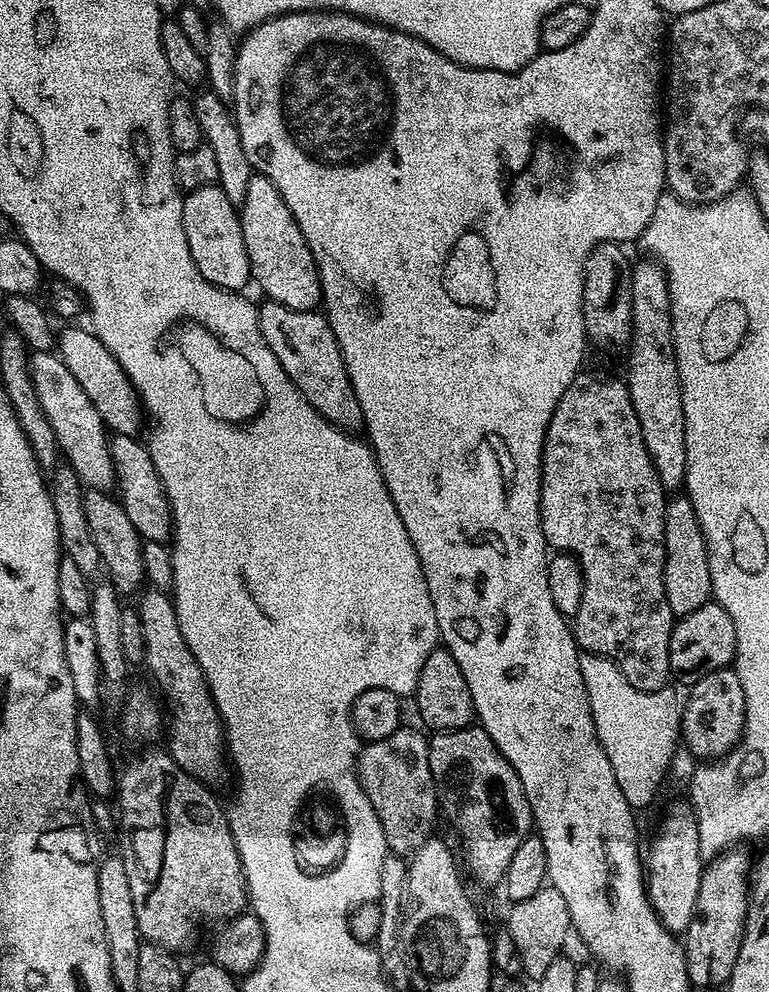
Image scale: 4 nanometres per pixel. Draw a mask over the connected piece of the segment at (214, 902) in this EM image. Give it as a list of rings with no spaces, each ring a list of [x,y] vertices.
[[[152,748],[149,752],[141,754],[137,760],[132,760],[121,771],[118,776],[118,797],[120,796],[120,810],[118,808],[118,824],[124,827],[126,831],[132,832],[128,836],[128,852],[126,851],[126,878],[130,878],[130,898],[134,898],[134,918],[138,918],[138,930],[141,937],[147,943],[156,944],[160,948],[166,948],[169,952],[179,953],[179,948],[188,948],[196,940],[196,923],[203,916],[221,916],[221,921],[227,922],[243,913],[249,907],[248,889],[244,883],[244,871],[240,865],[240,855],[236,849],[236,843],[232,837],[232,831],[228,825],[228,817],[225,809],[220,808],[218,801],[212,797],[212,792],[207,783],[195,780],[174,758],[168,755],[167,751]]]

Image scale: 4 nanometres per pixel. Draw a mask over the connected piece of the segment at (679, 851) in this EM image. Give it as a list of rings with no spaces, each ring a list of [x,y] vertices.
[[[688,802],[670,805],[664,816],[664,824],[657,826],[656,837],[652,845],[646,848],[648,900],[668,932],[683,934],[688,931],[698,906],[698,886],[702,886],[705,863],[698,846],[695,807]]]

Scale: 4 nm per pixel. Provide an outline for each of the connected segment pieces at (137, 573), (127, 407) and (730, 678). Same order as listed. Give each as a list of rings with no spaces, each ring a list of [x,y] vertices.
[[[87,489],[83,498],[86,522],[94,539],[101,565],[108,572],[108,580],[122,596],[135,595],[145,583],[143,570],[143,539],[134,529],[134,524],[127,517],[119,499],[103,489]]]
[[[64,326],[58,332],[58,355],[74,374],[78,386],[82,386],[86,398],[94,402],[94,410],[104,419],[105,429],[111,430],[118,436],[136,436],[140,428],[140,416],[142,420],[142,405],[140,397],[136,394],[136,387],[128,381],[128,375],[124,368],[118,366],[118,360],[102,346],[102,342],[96,337],[95,332],[84,328],[72,328],[76,326]]]
[[[729,666],[701,676],[693,684],[696,685],[693,686],[688,700],[686,696],[686,699],[683,701],[680,714],[680,735],[683,747],[688,747],[700,759],[700,762],[719,760],[721,756],[727,754],[740,741],[740,736],[744,732],[746,698],[742,694],[742,682],[738,678],[735,667]]]

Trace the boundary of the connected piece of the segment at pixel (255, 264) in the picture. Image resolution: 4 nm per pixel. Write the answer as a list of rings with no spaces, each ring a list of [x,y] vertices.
[[[253,174],[244,203],[239,205],[238,211],[252,280],[260,283],[261,290],[265,292],[263,295],[290,306],[290,310],[313,311],[322,300],[314,254],[310,254],[310,246],[306,238],[302,238],[302,230],[298,230],[298,222],[278,194],[274,182],[270,182],[268,176]]]

